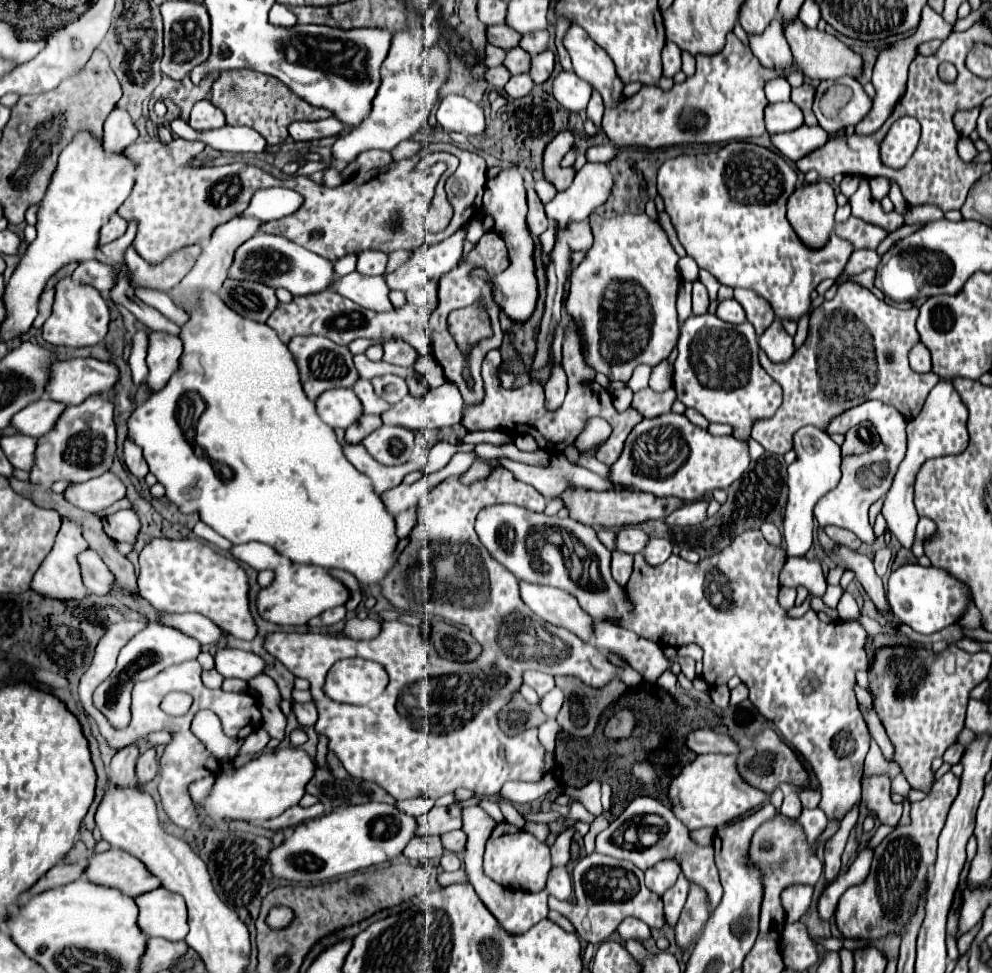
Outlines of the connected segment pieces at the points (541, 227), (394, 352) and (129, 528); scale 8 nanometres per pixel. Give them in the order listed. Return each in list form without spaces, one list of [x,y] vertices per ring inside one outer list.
[[[528,185],[528,229],[532,231],[534,237],[540,237],[548,229],[548,219],[544,213],[544,205],[536,195],[534,185]]]
[[[398,340],[383,344],[384,361],[392,365],[402,365],[402,367],[414,367],[418,359],[418,351],[408,343]]]
[[[120,509],[112,515],[106,515],[102,517],[102,523],[104,523],[104,533],[112,539],[118,539],[118,541],[128,541],[128,543],[134,543],[134,533],[138,533],[138,515],[132,511],[132,509]]]

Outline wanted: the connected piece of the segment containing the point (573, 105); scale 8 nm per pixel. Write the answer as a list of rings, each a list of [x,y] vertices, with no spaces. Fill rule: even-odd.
[[[562,71],[554,77],[554,97],[568,111],[582,113],[592,97],[592,85],[578,79],[574,73]]]

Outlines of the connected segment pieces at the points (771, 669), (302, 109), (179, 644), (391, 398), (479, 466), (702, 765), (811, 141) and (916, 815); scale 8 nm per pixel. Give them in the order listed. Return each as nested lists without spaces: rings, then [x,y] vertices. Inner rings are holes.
[[[758,529],[744,531],[740,537],[736,537],[736,539],[726,547],[726,551],[722,551],[722,553],[718,553],[718,555],[712,555],[712,557],[708,557],[708,559],[702,559],[702,561],[696,563],[696,565],[684,561],[680,555],[670,555],[662,565],[656,565],[656,567],[648,565],[648,563],[644,561],[644,555],[634,555],[634,559],[636,559],[636,561],[634,561],[634,571],[632,571],[632,575],[630,575],[628,585],[624,587],[626,599],[630,599],[630,603],[632,603],[632,611],[630,611],[630,615],[626,615],[626,619],[620,621],[620,627],[630,629],[630,631],[634,631],[636,635],[640,635],[640,637],[644,637],[644,639],[650,639],[650,641],[654,641],[654,643],[660,643],[660,645],[672,645],[672,647],[676,647],[676,645],[680,647],[680,645],[686,645],[686,643],[696,643],[696,645],[700,645],[700,647],[704,649],[702,679],[704,679],[710,687],[724,685],[724,683],[728,683],[728,679],[732,679],[734,675],[738,675],[738,677],[748,685],[748,689],[750,689],[750,699],[752,699],[752,703],[758,707],[758,711],[760,711],[764,717],[768,717],[768,719],[776,725],[776,729],[780,731],[780,735],[784,737],[784,741],[786,741],[790,747],[794,747],[796,751],[800,751],[800,755],[810,763],[812,773],[818,777],[818,781],[820,781],[820,785],[822,785],[822,787],[820,787],[820,791],[822,791],[822,801],[820,801],[822,811],[828,815],[828,819],[842,819],[842,817],[846,815],[846,811],[848,811],[854,803],[860,801],[860,791],[862,791],[862,787],[860,787],[862,763],[864,763],[864,757],[866,757],[868,747],[870,747],[870,745],[868,745],[868,743],[870,743],[870,739],[868,739],[868,727],[866,727],[866,721],[864,721],[864,717],[862,717],[862,711],[860,711],[858,701],[856,701],[856,695],[854,695],[856,673],[858,673],[858,671],[868,671],[868,663],[870,663],[870,657],[868,657],[868,651],[866,651],[868,633],[866,633],[866,629],[862,627],[862,623],[858,623],[858,621],[822,623],[822,621],[816,617],[814,611],[808,611],[802,619],[792,619],[792,617],[788,615],[788,611],[778,603],[778,591],[780,591],[778,573],[780,573],[780,569],[782,569],[782,565],[784,565],[786,553],[784,553],[784,549],[770,545],[770,543],[762,537],[762,533],[760,533]],[[712,569],[718,569],[720,573],[724,573],[724,575],[730,579],[732,601],[734,601],[734,605],[732,605],[730,609],[716,609],[716,607],[712,607],[710,601],[708,601],[706,595],[704,595],[704,579],[706,579],[706,575],[708,575]],[[842,731],[848,733],[848,735],[846,735],[846,741],[844,741],[844,735],[842,735],[842,739],[838,739],[838,733],[842,733]]]
[[[222,71],[218,79],[212,85],[210,99],[224,109],[228,125],[244,125],[250,129],[256,129],[268,145],[276,147],[282,145],[288,137],[288,125],[294,121],[318,121],[332,117],[332,111],[326,111],[322,107],[312,107],[294,91],[290,91],[280,79],[268,77],[258,71]]]
[[[148,623],[148,627],[144,631],[134,635],[122,647],[114,673],[94,691],[94,705],[110,719],[110,723],[114,723],[114,727],[126,727],[130,723],[130,689],[132,689],[132,685],[138,681],[144,681],[144,679],[152,679],[154,675],[158,675],[162,669],[166,669],[170,665],[178,665],[178,663],[196,659],[200,653],[200,647],[202,645],[194,637],[188,637],[182,631],[176,631],[174,627]]]
[[[398,375],[374,377],[370,383],[372,383],[376,395],[382,397],[382,399],[386,399],[388,403],[398,403],[408,393],[406,381],[402,377],[398,377]]]
[[[476,461],[466,473],[462,473],[462,477],[460,477],[460,483],[466,483],[466,485],[470,485],[470,483],[476,483],[476,481],[482,481],[482,479],[488,479],[490,477],[490,473],[494,471],[494,465],[490,465],[490,463],[486,463],[486,461]]]
[[[716,753],[698,755],[694,763],[686,765],[680,771],[680,775],[672,779],[668,789],[672,811],[678,819],[682,819],[682,823],[688,829],[728,825],[770,799],[768,793],[750,787],[750,783],[746,783],[742,775],[738,775],[734,763],[736,763],[736,755],[716,755]]]
[[[802,125],[802,127],[796,129],[796,131],[772,135],[774,147],[776,147],[784,157],[788,157],[790,161],[798,161],[798,159],[802,159],[802,155],[808,155],[808,153],[814,151],[816,147],[826,145],[826,139],[830,139],[830,135],[828,135],[820,125],[816,125],[816,127],[806,127],[806,125]]]
[[[948,771],[942,775],[926,799],[912,803],[912,823],[898,827],[876,847],[876,859],[868,879],[846,889],[838,901],[836,927],[844,939],[880,939],[886,935],[902,935],[906,919],[914,915],[914,907],[918,907],[922,891],[928,889],[928,869],[934,865],[938,835],[946,823],[950,803],[954,803],[954,795],[958,795],[958,783],[960,779],[954,773]]]

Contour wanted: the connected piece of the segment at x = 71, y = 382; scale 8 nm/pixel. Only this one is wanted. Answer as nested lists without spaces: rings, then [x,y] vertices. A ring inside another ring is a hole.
[[[92,357],[70,359],[54,363],[46,393],[54,401],[78,405],[92,395],[108,393],[118,381],[120,369],[110,361],[98,361]]]

